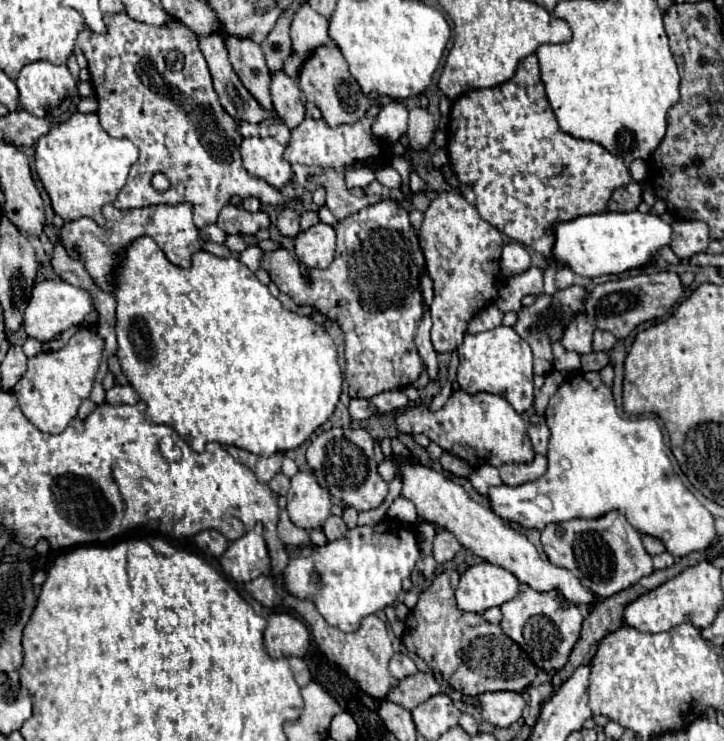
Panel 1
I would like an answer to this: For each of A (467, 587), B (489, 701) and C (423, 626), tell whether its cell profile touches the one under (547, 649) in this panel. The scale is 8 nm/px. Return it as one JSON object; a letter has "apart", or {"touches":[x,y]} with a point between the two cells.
{"A":{"touches":[514,596]},"B":"apart","C":{"touches":[519,646]}}

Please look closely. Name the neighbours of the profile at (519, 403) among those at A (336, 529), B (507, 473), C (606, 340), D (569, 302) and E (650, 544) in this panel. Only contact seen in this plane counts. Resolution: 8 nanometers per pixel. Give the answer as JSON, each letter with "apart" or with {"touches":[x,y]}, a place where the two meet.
{"A":"apart","B":"apart","C":"apart","D":{"touches":[529,346]},"E":"apart"}

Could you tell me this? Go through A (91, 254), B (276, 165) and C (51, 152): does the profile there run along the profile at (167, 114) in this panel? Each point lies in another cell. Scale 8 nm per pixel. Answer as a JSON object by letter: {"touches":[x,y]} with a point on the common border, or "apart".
{"A":{"touches":[162,203]},"B":{"touches":[251,175]},"C":{"touches":[126,139]}}

